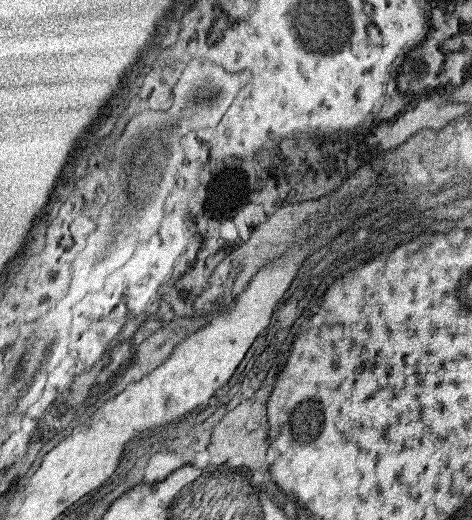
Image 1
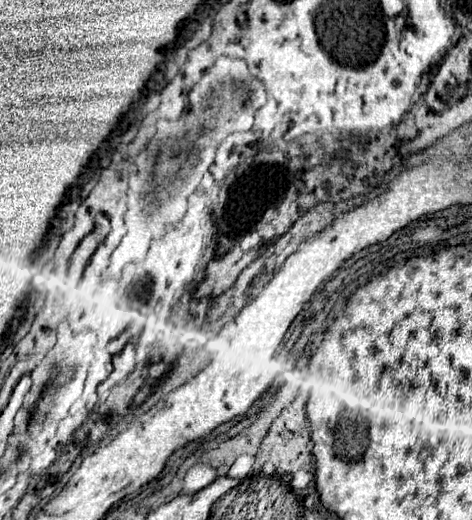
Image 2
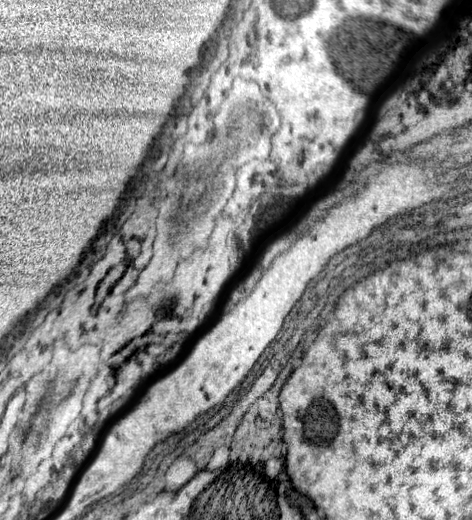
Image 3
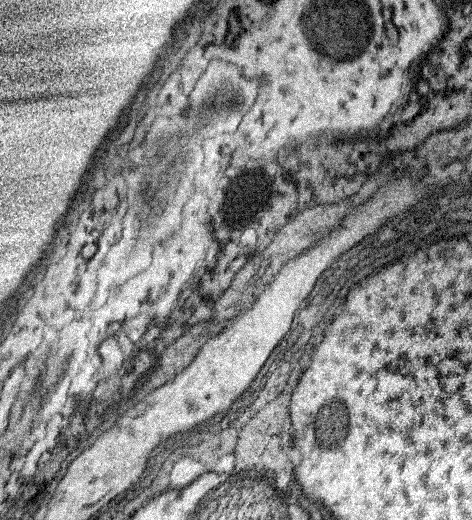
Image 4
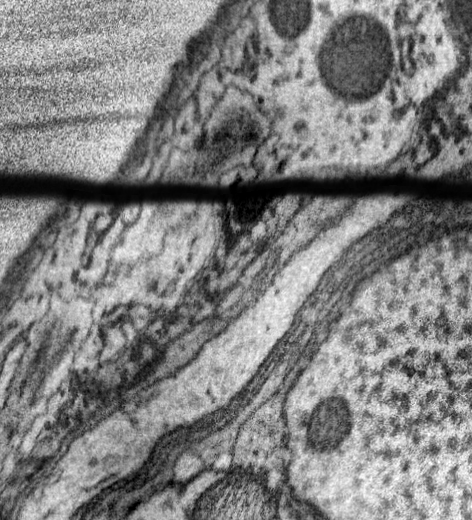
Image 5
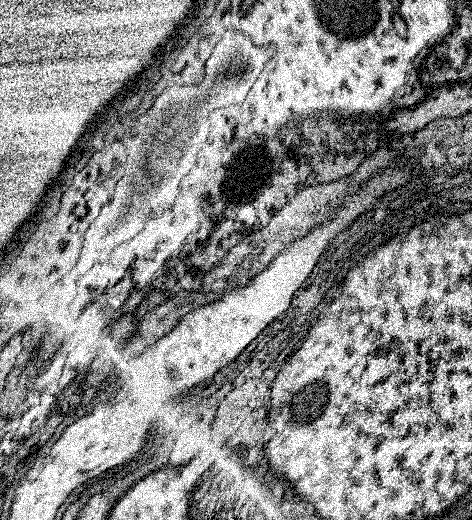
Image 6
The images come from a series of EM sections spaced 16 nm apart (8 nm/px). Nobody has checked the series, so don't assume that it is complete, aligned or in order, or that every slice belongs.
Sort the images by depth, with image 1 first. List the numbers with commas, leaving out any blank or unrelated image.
1, 6, 4, 5, 3, 2

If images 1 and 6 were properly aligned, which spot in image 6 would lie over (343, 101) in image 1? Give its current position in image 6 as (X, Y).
(364, 85)

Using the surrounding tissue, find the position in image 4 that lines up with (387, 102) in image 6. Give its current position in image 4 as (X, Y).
(385, 119)

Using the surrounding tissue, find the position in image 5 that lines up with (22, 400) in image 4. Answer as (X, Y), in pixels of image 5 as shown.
(23, 372)

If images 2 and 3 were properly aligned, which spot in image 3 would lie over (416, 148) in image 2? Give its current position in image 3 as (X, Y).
(400, 144)

